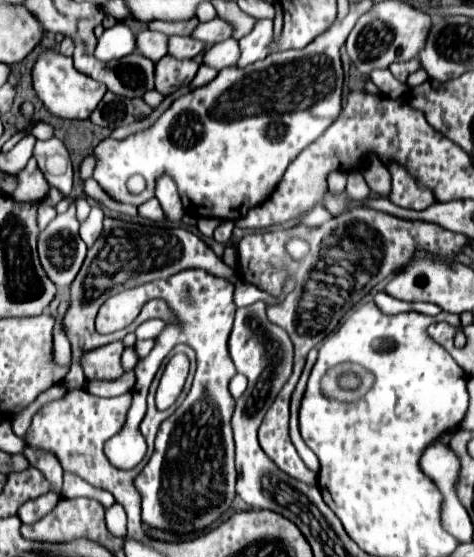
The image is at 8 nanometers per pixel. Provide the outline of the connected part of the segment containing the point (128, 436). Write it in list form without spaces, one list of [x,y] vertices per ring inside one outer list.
[[[187,270],[171,276],[169,280],[157,280],[133,290],[125,290],[111,295],[99,309],[95,319],[96,330],[100,334],[113,333],[127,327],[139,314],[141,306],[151,298],[161,298],[169,302],[173,314],[177,314],[177,324],[165,324],[163,332],[155,338],[155,346],[143,360],[137,362],[137,384],[133,388],[133,404],[125,428],[105,444],[105,456],[117,468],[133,468],[141,462],[145,440],[139,432],[139,424],[147,410],[147,395],[151,378],[155,378],[163,358],[177,346],[187,344],[197,352],[197,372],[191,386],[191,394],[183,400],[179,416],[175,416],[175,432],[165,432],[167,440],[159,444],[159,460],[149,460],[141,476],[135,478],[135,486],[143,498],[143,522],[157,530],[167,530],[179,536],[189,536],[193,532],[209,528],[221,518],[223,512],[231,508],[235,498],[235,444],[231,430],[231,416],[235,408],[235,398],[229,392],[229,380],[237,374],[235,364],[229,356],[229,334],[233,328],[235,286],[229,280],[209,276],[209,272]]]

